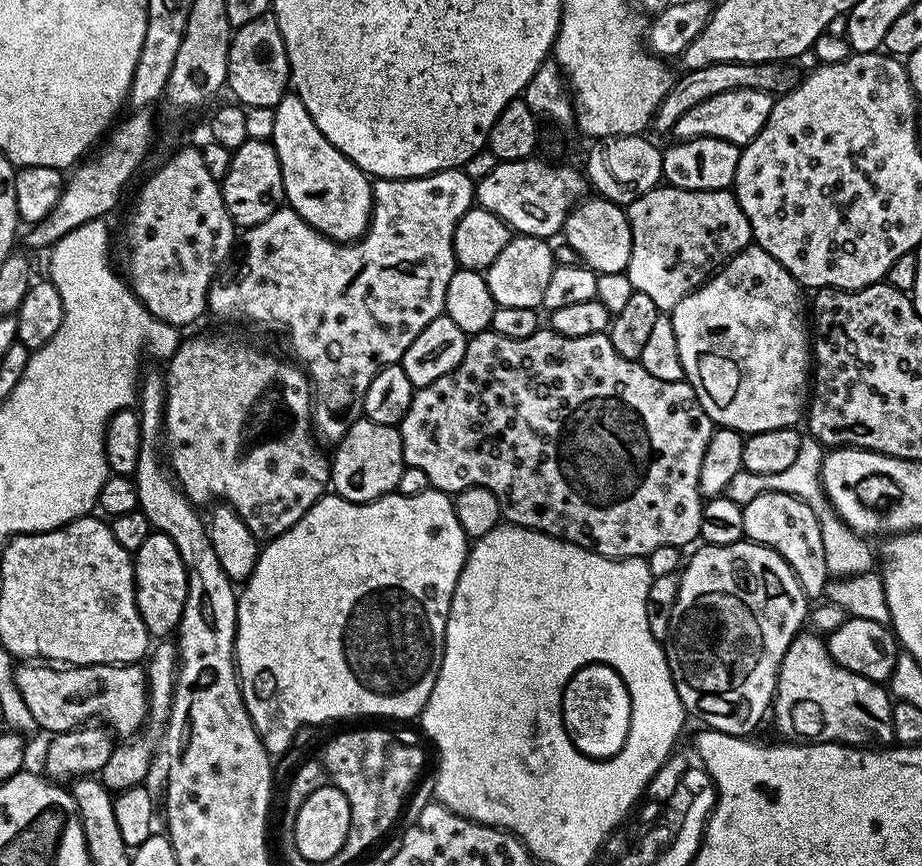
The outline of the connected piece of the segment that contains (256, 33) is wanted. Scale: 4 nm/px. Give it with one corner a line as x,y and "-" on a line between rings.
271,14
258,16
237,27
232,34
228,55
227,91
232,91
231,99
245,109
268,108
275,110
278,102
289,91
292,71
286,54
286,42
282,30
278,30
276,17

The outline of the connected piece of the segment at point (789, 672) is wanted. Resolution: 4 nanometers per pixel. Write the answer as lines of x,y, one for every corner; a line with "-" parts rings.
804,630
801,631
800,635
795,636
790,642
790,646
786,650
786,654
782,658
782,662
780,663
780,673
778,674
778,678
776,679
776,694
774,697
774,716
776,712
776,716
780,720
784,720
788,715
792,712
792,707
795,704
812,704
812,712
813,716
800,716
796,721
793,722
792,728
797,732
797,737
807,738
812,742
839,742
841,744
846,744
849,746
888,746
893,743
896,739
896,735
894,734
894,718
892,717
892,705
894,703
893,697
890,695
889,689
885,687
883,683
871,680
870,678
862,678
862,674
854,674
850,670
846,670
842,666
838,666
838,662
834,662
834,658
830,658
830,654
828,653
828,645
825,643
823,639
815,631
812,630

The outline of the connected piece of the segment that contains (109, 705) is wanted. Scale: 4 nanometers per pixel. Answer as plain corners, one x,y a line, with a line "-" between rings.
24,662
15,669
15,674
22,702
34,714
37,729
45,728
48,734
68,732
95,721
92,719
97,716
100,719
97,721
107,725
117,737
128,738
139,732
148,720
148,677
139,663
59,668
44,662

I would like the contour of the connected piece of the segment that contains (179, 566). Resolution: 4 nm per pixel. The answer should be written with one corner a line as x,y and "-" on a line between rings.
153,531
146,542
134,554
134,567
136,570
136,605
140,611
142,622
146,626
149,637
168,638
180,627
182,610
186,602
186,590
188,589
188,571
182,562
182,554
178,554
178,546
170,542
170,538
164,532

